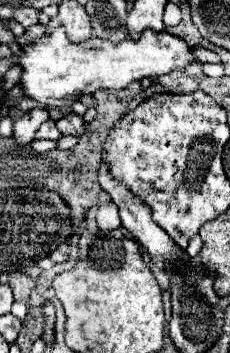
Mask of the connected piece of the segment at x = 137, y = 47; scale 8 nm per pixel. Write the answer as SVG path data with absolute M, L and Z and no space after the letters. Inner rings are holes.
M56 28L22 46L16 64L22 68L18 84L28 98L46 106L72 106L82 94L94 94L100 88L122 90L130 82L158 78L174 68L186 68L188 64L194 64L194 56L182 38L168 32L146 30L140 40L126 40L120 44L100 38L88 38L86 42L74 44L66 38L64 30Z

